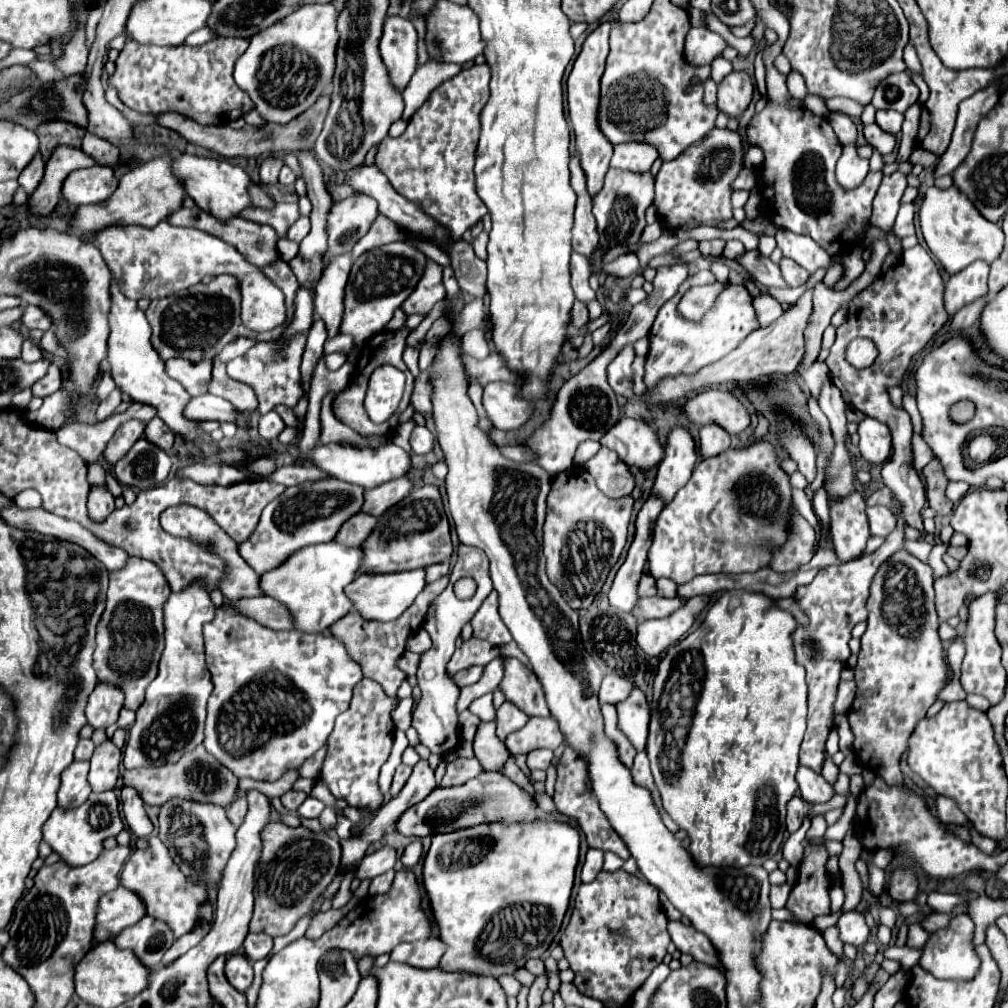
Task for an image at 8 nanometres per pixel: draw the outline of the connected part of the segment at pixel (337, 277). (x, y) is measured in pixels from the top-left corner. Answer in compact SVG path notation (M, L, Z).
M349 253L331 259L325 267L319 283L315 285L315 313L319 319L325 321L327 337L335 337L341 327L343 319L343 299L345 299L345 285L349 279L353 259Z

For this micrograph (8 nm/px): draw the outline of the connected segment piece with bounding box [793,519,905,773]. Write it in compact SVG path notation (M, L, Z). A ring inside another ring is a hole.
M899 519L897 529L885 539L885 543L873 551L867 553L851 563L845 565L829 565L817 573L817 577L795 591L795 599L801 607L801 611L809 617L807 627L797 627L793 633L793 645L797 661L807 669L807 685L809 685L809 713L807 713L807 731L801 745L801 757L799 765L805 765L813 769L815 773L821 773L823 761L825 761L825 741L833 727L833 703L837 697L837 685L839 685L839 673L845 667L851 649L847 641L851 639L851 631L857 623L867 619L867 595L869 585L879 569L879 563L887 559L887 555L893 555L897 549L903 549L905 537L903 537L903 525L905 521Z

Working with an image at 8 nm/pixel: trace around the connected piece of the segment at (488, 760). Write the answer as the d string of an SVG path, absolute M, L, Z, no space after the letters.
M479 723L473 749L475 749L475 757L481 759L485 771L501 773L499 769L507 761L509 751L495 735L495 723Z

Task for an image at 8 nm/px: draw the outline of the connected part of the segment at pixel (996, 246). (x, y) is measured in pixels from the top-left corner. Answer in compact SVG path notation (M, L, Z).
M929 187L919 209L919 225L933 257L943 265L943 269L949 275L963 271L977 259L993 263L1003 251L1005 235L1001 231L1001 225L987 221L977 211L977 207L967 199L967 195L963 195L957 187L949 189Z

